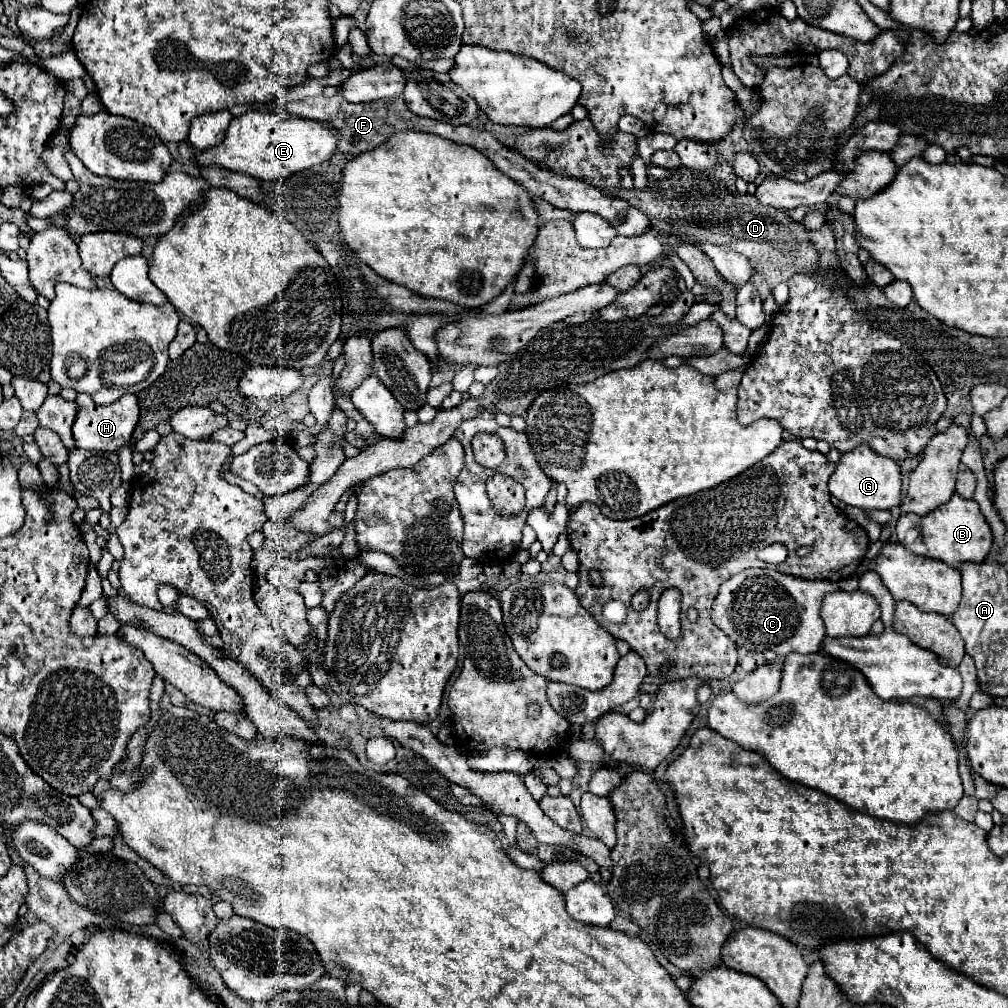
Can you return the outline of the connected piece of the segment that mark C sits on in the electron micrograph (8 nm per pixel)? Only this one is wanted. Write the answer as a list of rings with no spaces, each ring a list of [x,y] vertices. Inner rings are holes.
[[[743,569],[721,585],[711,619],[725,635],[747,651],[763,653],[765,649],[771,649],[781,657],[793,651],[817,653],[825,637],[821,603],[827,593],[837,589],[839,585],[833,581],[805,581],[769,569]]]

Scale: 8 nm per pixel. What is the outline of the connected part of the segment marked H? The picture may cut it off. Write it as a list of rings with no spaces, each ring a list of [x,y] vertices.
[[[79,393],[75,399],[79,413],[77,421],[73,425],[73,437],[79,449],[91,449],[91,451],[117,451],[123,445],[129,445],[133,429],[139,421],[139,405],[137,397],[131,393],[125,393],[119,401],[111,405],[97,405],[91,395]]]

